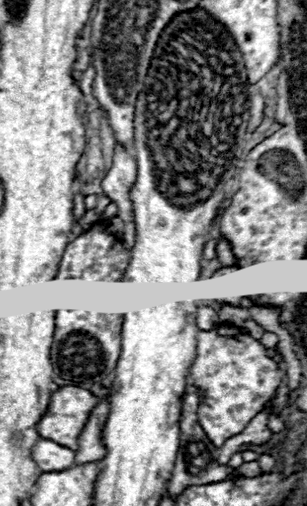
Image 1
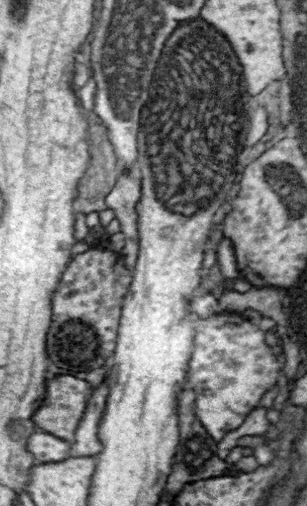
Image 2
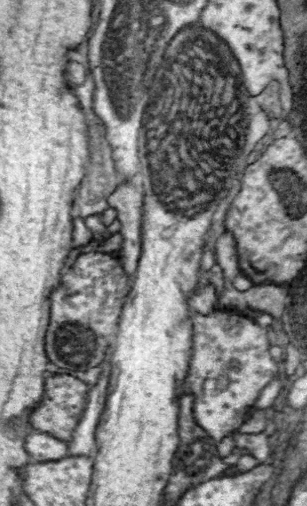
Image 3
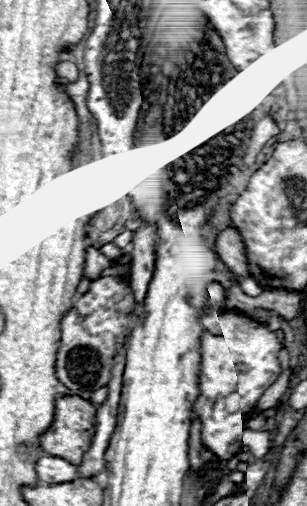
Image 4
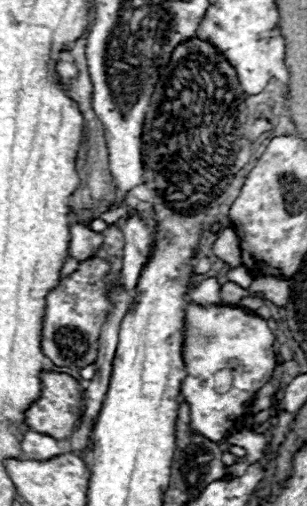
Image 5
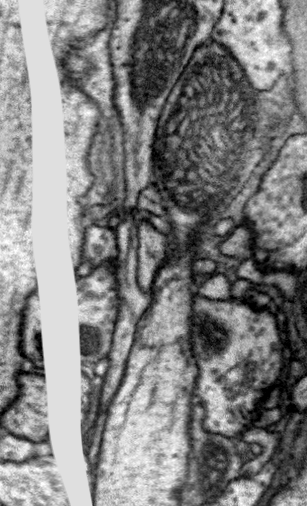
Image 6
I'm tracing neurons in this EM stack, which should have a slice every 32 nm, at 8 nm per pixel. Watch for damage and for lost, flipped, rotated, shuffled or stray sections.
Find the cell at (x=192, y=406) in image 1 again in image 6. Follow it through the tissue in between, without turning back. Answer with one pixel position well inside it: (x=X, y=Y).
(x=216, y=463)

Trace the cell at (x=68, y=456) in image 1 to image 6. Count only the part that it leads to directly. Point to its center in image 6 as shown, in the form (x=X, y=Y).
(x=10, y=446)

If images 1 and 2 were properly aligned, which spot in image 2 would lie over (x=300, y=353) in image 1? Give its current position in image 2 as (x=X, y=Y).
(x=298, y=341)

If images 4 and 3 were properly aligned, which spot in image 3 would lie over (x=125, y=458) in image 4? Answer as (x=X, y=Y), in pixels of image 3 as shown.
(x=114, y=436)

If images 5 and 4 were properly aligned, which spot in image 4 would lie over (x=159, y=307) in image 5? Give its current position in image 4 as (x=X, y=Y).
(x=169, y=327)

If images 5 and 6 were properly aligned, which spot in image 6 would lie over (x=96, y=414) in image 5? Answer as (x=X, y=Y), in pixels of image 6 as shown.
(x=104, y=413)

